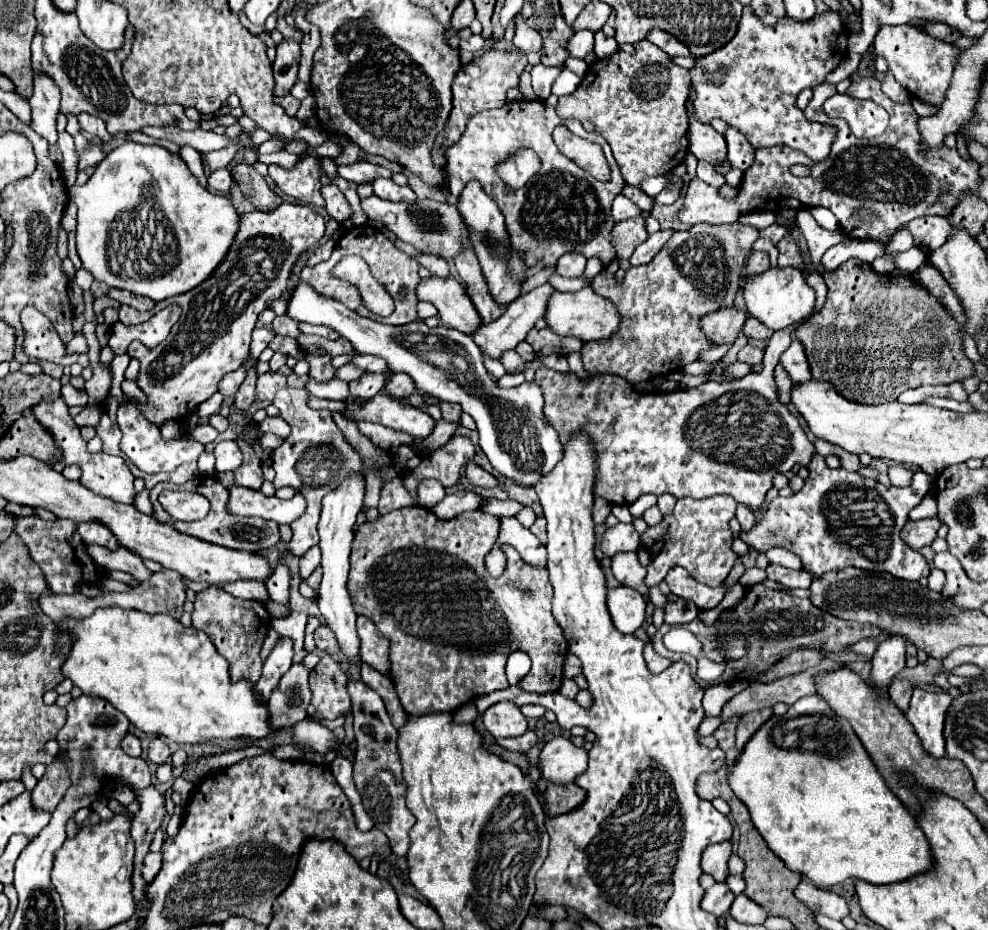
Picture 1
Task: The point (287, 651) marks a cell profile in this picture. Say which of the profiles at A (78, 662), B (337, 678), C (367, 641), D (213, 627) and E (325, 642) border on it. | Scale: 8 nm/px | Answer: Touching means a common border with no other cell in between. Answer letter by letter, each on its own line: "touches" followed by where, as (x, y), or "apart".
A: touches (258, 694)
B: apart
C: apart
D: touches (261, 672)
E: apart

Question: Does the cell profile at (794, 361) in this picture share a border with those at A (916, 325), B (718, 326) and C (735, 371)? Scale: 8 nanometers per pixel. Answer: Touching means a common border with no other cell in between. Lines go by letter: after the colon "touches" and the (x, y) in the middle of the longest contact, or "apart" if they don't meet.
A: touches (806, 357)
B: apart
C: apart

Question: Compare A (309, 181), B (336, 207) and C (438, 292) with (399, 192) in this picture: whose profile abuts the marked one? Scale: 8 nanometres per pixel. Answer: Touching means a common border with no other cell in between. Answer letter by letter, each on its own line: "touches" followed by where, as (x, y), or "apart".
A: apart
B: apart
C: apart

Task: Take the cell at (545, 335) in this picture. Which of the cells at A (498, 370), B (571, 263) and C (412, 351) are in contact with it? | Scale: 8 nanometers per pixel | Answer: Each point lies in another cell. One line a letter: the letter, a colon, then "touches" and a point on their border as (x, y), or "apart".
A: apart
B: apart
C: apart

